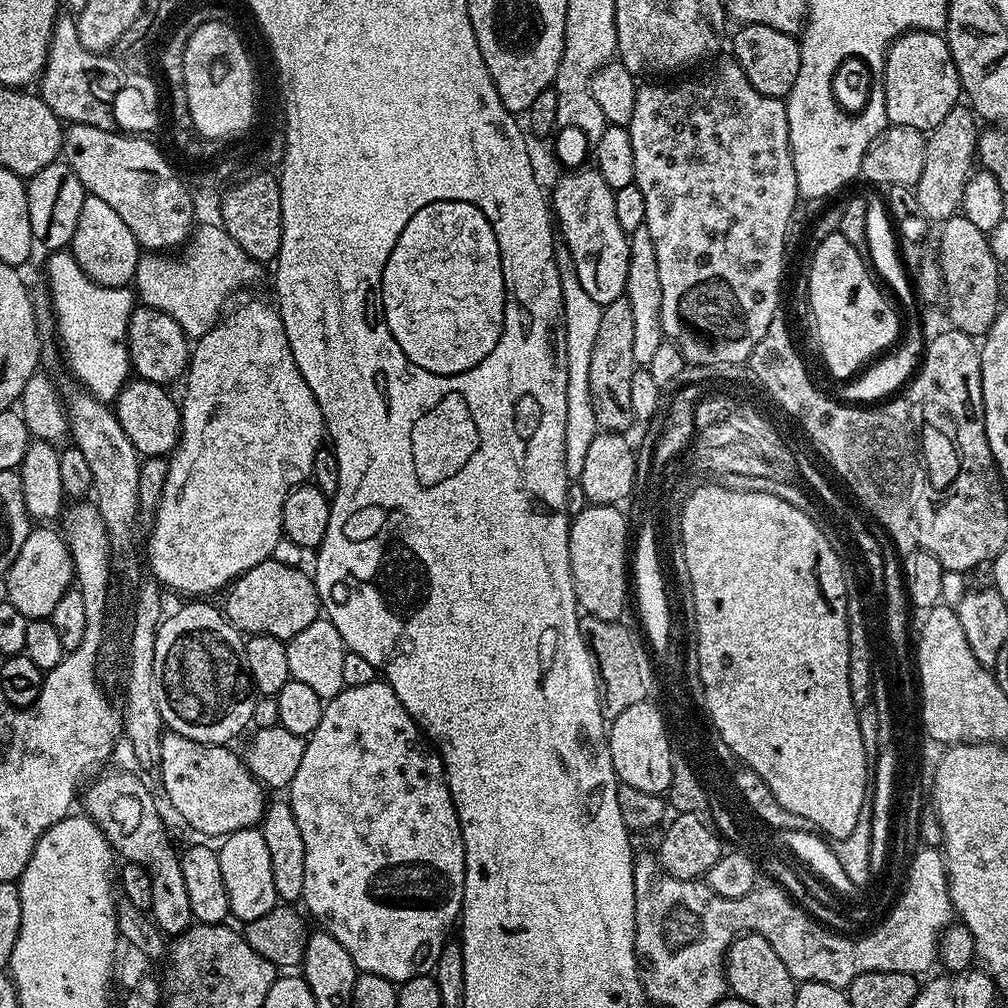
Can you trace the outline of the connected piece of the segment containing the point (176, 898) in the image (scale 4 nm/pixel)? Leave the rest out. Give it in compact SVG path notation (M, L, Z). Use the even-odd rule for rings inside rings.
M97 775L97 780L88 789L83 789L83 811L100 827L102 834L110 842L113 853L119 859L121 856L121 861L137 864L147 870L152 895L150 919L165 937L175 938L194 924L177 849L172 849L173 841L159 818L157 799L148 793L148 788L139 780L139 775L114 775L118 776Z

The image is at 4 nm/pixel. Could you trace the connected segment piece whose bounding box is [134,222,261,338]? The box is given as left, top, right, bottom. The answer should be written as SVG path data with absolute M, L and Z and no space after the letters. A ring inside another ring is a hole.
M213 222L201 228L199 225L178 254L141 255L136 267L134 288L139 303L162 310L162 314L170 314L170 318L182 326L189 338L199 338L219 322L228 296L259 278L260 268L261 265L246 255L242 246L230 238L230 234L226 234L223 226Z

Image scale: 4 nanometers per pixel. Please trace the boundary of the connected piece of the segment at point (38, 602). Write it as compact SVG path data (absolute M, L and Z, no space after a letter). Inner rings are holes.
M52 526L33 527L26 542L22 542L22 550L18 550L18 558L14 558L3 584L8 591L7 603L18 606L23 616L29 620L51 617L54 606L58 606L58 598L62 598L74 584L72 554L65 537L61 533L59 536Z

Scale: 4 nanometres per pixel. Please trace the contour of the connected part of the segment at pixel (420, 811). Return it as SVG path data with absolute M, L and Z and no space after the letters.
M383 679L366 682L366 686L345 686L334 699L325 703L318 730L307 737L305 754L299 763L298 772L286 789L286 799L292 807L294 822L298 822L298 831L302 834L302 843L306 845L306 882L302 904L308 907L307 915L317 920L323 931L329 932L350 954L354 966L360 972L378 974L393 982L403 982L415 976L429 975L442 954L444 945L457 923L460 909L464 906L464 839L460 829L460 819L456 807L452 804L452 795L448 789L448 779L444 776L444 764L440 754L426 739L420 727L410 718L410 714L398 702L398 694Z

